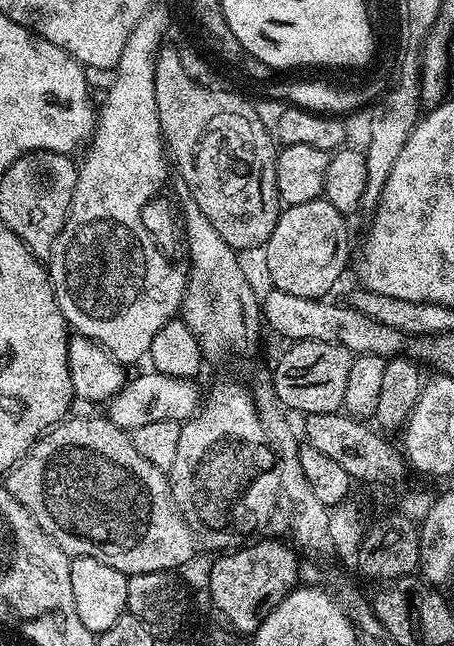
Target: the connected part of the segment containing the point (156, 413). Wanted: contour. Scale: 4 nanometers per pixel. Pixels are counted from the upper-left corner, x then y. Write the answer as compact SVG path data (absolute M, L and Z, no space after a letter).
M146 370L141 376L127 381L118 394L107 401L107 419L114 422L114 426L131 430L138 426L146 426L149 422L170 422L171 420L185 421L196 414L202 403L202 388L196 385L195 379L186 377L170 377L153 370Z

